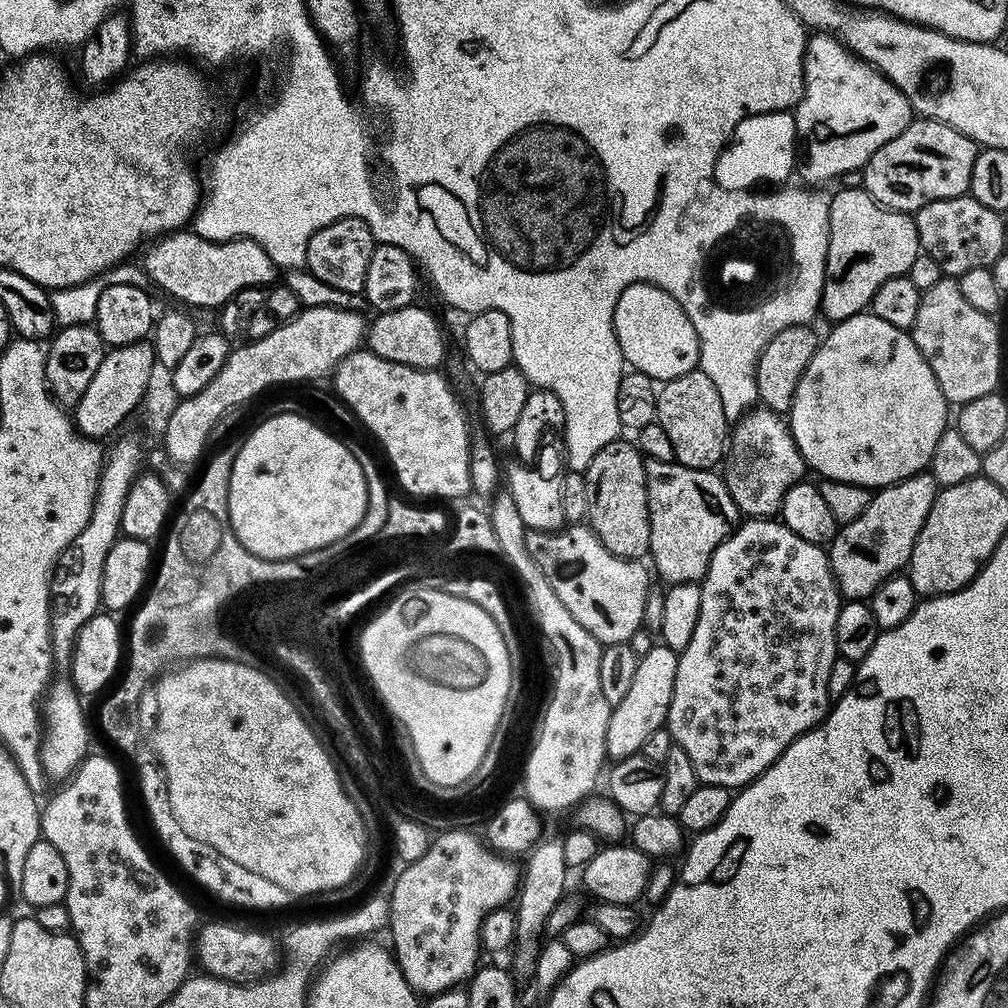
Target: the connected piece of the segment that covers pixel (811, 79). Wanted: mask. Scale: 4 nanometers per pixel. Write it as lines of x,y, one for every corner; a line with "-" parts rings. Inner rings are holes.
812,34
808,36
808,46
804,49
804,93
797,102
794,115
796,138
802,149
802,163
798,176
808,186
824,186
827,180
835,181
847,172
858,172
868,163
868,159
890,138
898,138
906,126
910,126
914,113
906,94
894,86
874,65
858,58
834,36

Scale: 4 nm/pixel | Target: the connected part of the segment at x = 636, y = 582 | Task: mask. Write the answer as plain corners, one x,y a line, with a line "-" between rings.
587,523
571,524
554,532
529,530
526,550
536,559
550,586
554,586
554,594
558,594
562,606
566,606
601,645
623,644
641,631
644,623
644,607
650,591
649,569
644,569
640,560
623,560
610,554

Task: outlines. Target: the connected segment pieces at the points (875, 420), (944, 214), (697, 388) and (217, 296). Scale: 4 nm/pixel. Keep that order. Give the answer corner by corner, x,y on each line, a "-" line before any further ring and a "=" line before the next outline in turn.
865,310
856,316
841,320
833,328
836,329
828,337
825,335
821,339
820,348
814,354
814,358
810,358
810,366
806,374
802,374
802,382
798,382
798,390
794,394
794,406
790,413
792,437
802,454
805,465
811,471
813,468
818,474
817,477
838,482
854,482
858,486
873,490
889,488
892,484
925,471
932,463
934,446
938,446
938,438
942,438
944,429
950,424
950,412
948,416
950,405
938,386
938,378
934,378
934,370
930,370
926,358
922,358
918,346
914,346
911,335
905,329
890,326
890,322
882,322
882,318
872,315
871,311
=
971,194
930,202
916,211
914,219
923,255
934,258
945,276
959,278
966,270
991,268
998,257
1005,255
1005,217
990,206
982,206
=
687,372
659,385
655,423
666,430
670,446
674,446
675,463
712,470
725,459
730,443
730,421
726,418
726,410
722,410
722,397
718,389
714,382
710,382
710,378
706,378
704,372
=
192,230
170,232
167,236
161,236
149,243
143,249
143,268
153,285
157,284
168,296
181,300
184,304
193,304
196,308
219,309
234,294
238,294
247,288
263,288
271,285
277,279
278,269
275,262
253,240
227,240
219,244
213,240
207,240
196,235

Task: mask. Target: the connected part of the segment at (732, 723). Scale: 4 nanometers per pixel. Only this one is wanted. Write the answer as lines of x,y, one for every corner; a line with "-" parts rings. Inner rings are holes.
776,518
745,519
731,536
727,536
722,546
714,550
708,572
700,584
700,593
702,610
698,614
698,626
694,626
690,646
686,646
686,650
678,654
678,674
674,674
674,694
670,702
666,727
672,735
673,745
686,750
686,755
690,757
690,763
694,766
694,774
698,774
701,784
739,790
757,780
799,736
818,727
828,715
830,666
834,666
838,658
834,622
838,622
842,597
832,576
827,551
814,542
806,542
806,538
798,538
794,530
790,530

